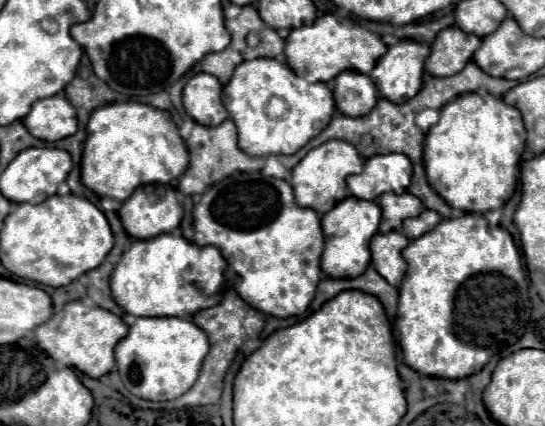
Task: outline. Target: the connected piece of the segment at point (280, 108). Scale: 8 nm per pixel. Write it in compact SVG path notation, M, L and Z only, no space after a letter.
M252 59L240 63L230 83L224 85L222 103L226 103L230 119L238 127L240 149L256 157L296 153L330 123L334 113L334 95L326 83L308 83L304 77L298 77L286 63L280 63L276 59Z

